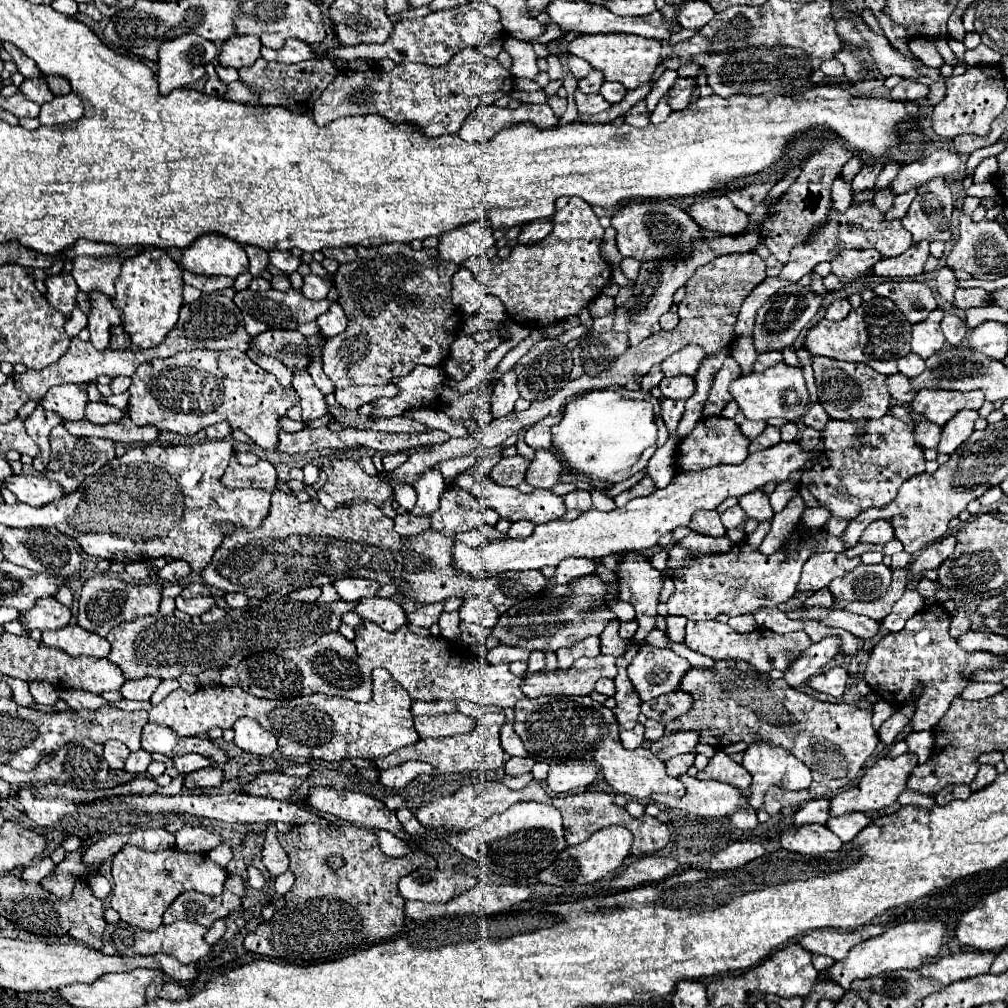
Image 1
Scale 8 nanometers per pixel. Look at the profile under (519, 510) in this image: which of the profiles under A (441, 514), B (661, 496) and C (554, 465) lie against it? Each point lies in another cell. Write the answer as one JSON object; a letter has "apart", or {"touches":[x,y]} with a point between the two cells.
{"A":{"touches":[470,493]},"B":{"touches":[545,522]},"C":{"touches":[542,488]}}

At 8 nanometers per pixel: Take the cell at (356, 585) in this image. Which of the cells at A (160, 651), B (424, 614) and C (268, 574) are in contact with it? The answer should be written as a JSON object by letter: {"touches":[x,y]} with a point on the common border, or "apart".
{"A":{"touches":[348,601]},"B":"apart","C":{"touches":[358,577]}}

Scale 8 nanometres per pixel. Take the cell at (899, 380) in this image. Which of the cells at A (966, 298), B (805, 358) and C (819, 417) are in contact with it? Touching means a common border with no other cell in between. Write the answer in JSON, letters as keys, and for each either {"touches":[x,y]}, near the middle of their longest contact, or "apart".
{"A":"apart","B":"apart","C":"apart"}

